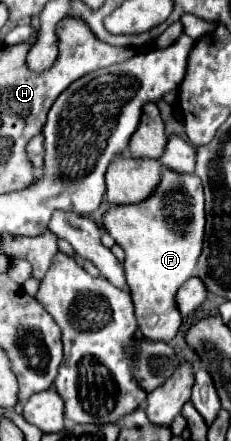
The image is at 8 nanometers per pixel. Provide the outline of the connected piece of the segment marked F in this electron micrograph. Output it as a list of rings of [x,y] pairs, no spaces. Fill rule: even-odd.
[[[164,170],[164,180],[148,202],[114,206],[104,214],[102,224],[126,252],[124,270],[142,334],[152,340],[170,342],[182,324],[176,292],[194,276],[196,262],[202,254],[206,224],[202,180],[198,176],[176,176]]]

